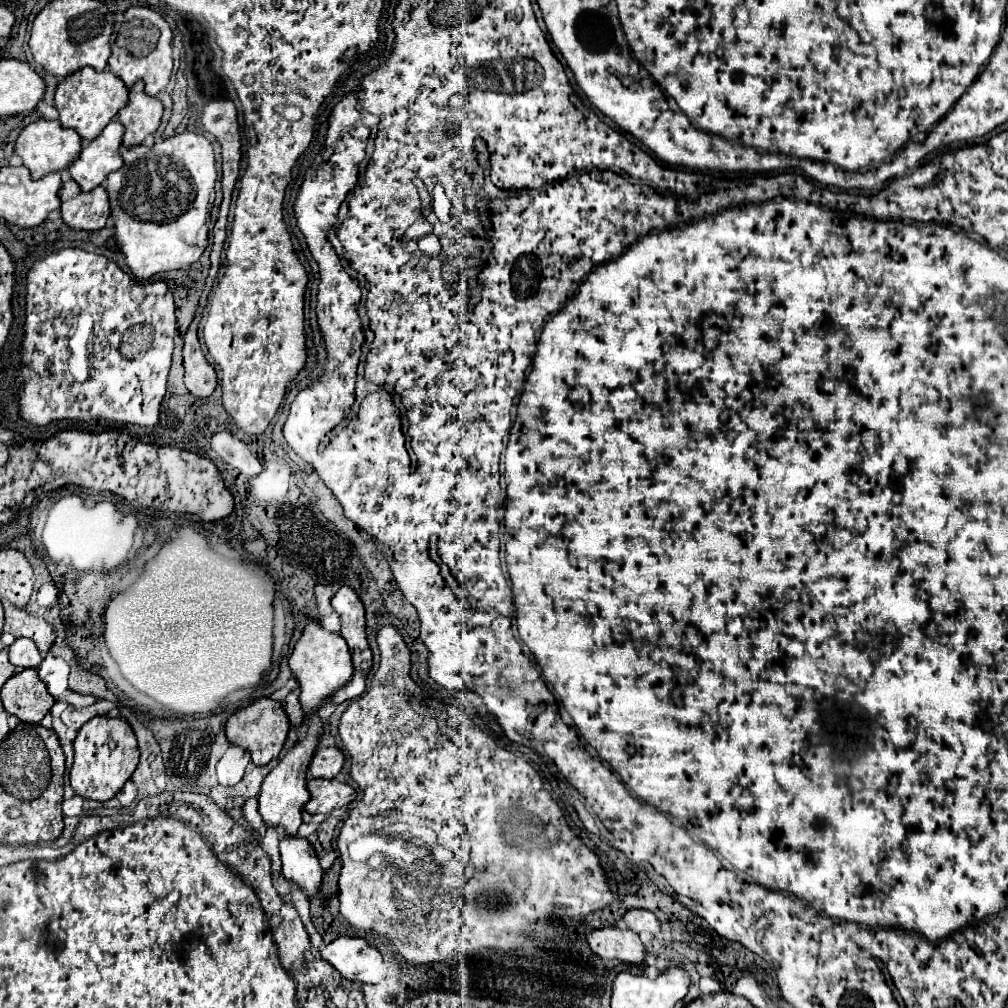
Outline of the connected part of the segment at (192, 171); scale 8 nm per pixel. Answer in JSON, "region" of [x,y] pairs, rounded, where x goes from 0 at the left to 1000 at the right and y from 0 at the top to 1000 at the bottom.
{"region":[[[192,131],[169,135],[153,145],[131,145],[121,151],[123,165],[105,177],[113,234],[135,278],[196,260],[206,244],[206,216],[212,200],[210,143]]]}

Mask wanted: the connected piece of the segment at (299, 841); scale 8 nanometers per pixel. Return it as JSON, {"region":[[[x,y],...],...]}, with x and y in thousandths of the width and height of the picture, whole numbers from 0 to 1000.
{"region":[[[282,829],[278,833],[280,867],[294,875],[306,889],[315,885],[319,875],[319,859],[310,837],[298,829]]]}

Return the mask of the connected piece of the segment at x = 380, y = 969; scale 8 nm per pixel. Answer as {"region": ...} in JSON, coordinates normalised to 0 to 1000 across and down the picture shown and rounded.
{"region":[[[337,929],[317,942],[341,970],[357,976],[373,976],[381,970],[381,950],[361,931]]]}

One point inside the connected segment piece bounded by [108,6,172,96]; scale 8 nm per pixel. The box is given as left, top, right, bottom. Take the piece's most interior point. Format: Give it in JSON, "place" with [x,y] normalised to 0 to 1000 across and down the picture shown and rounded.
{"place":[154,68]}

